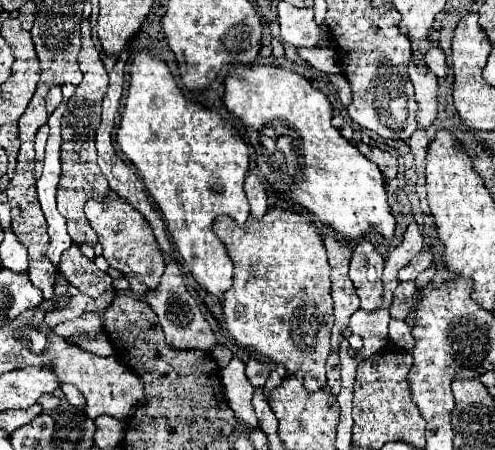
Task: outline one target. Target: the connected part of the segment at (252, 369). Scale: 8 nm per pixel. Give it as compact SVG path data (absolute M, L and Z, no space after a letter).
M254 357L246 363L246 375L250 377L250 383L252 383L256 389L258 389L258 387L262 387L262 385L266 383L268 373L270 373L270 367L268 367L268 365L264 365L262 361L254 359Z

